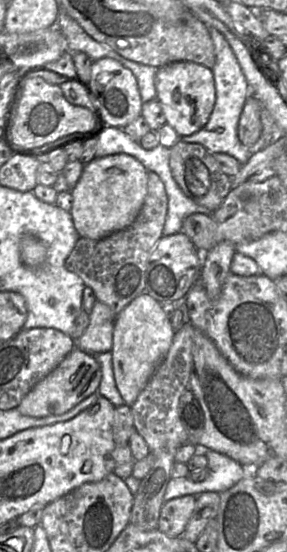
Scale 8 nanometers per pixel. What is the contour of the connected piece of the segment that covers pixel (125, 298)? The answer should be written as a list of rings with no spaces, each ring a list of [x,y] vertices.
[[[148,171],[147,195],[134,222],[100,240],[80,237],[66,258],[66,269],[77,274],[85,286],[94,291],[96,299],[108,305],[116,315],[144,292],[148,259],[163,236],[167,208],[168,198],[163,182],[155,172]]]

